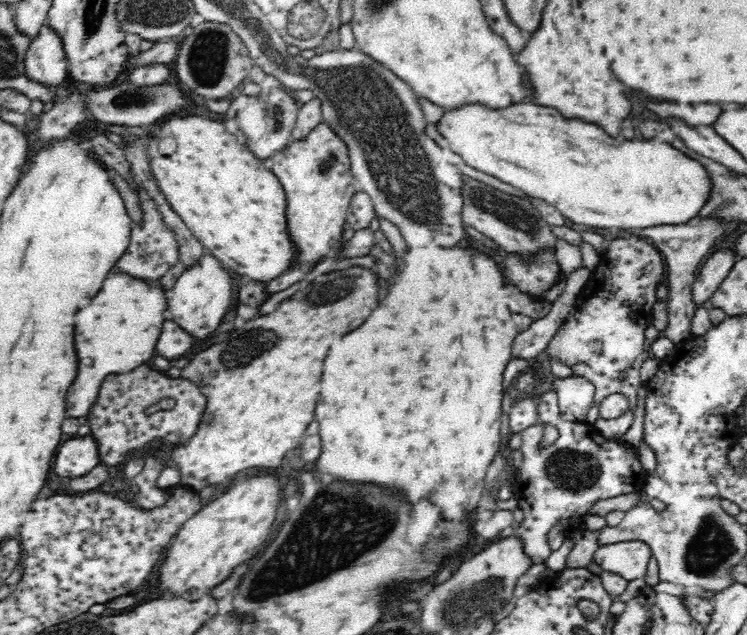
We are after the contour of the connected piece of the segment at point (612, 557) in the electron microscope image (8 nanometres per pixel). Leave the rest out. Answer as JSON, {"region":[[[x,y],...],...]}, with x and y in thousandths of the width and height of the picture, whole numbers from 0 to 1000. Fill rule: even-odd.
{"region":[[[846,850],[806,858],[795,868],[793,882],[806,898],[829,904],[843,915],[862,910],[871,876],[871,863],[863,854]]]}

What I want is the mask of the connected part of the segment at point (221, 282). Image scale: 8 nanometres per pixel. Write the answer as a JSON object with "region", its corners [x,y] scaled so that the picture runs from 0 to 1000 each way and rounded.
{"region":[[[274,398],[262,409],[262,416],[248,422],[236,447],[222,458],[222,465],[224,487],[230,491],[228,502],[256,526],[261,535],[270,535],[292,517],[308,482],[311,438],[305,431],[305,424],[292,417],[292,408]]]}

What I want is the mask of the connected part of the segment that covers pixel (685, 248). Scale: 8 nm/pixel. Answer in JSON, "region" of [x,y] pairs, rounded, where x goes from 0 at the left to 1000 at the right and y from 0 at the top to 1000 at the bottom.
{"region":[[[929,342],[916,353],[885,353],[873,359],[858,359],[846,362],[846,369],[870,376],[882,397],[889,400],[892,409],[890,431],[894,450],[893,498],[894,512],[886,521],[885,529],[892,531],[902,540],[920,535],[926,531],[924,507],[929,501],[933,487],[926,472],[926,449],[932,441],[932,422],[940,419],[942,403],[950,397],[956,381],[972,365],[975,354],[963,343]]]}

